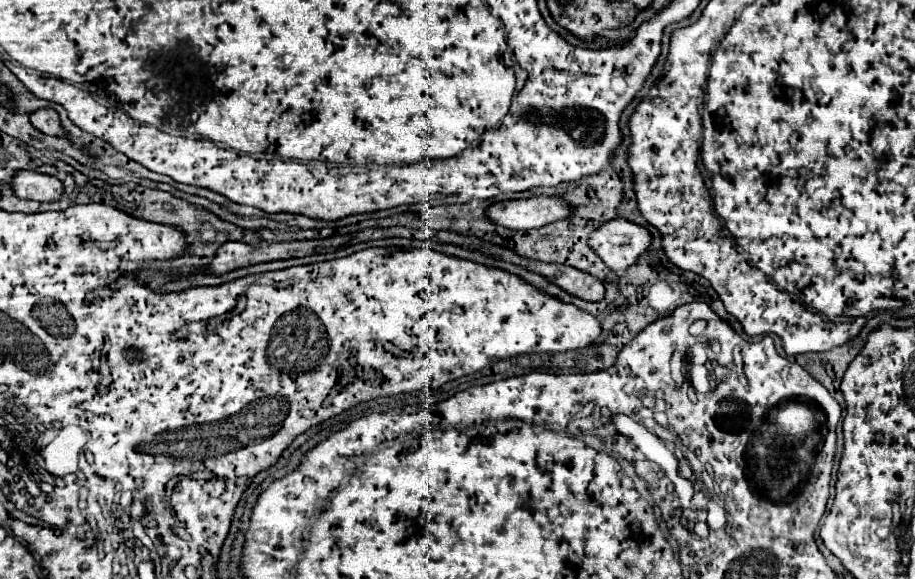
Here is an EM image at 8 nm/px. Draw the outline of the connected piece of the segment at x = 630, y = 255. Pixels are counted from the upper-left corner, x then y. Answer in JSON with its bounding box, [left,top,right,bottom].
[589,217,651,273]

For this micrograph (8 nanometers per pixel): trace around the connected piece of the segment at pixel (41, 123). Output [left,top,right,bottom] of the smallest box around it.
[31,109,65,135]

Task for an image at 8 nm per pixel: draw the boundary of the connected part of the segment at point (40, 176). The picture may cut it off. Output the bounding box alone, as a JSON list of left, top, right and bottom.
[11,171,65,203]

